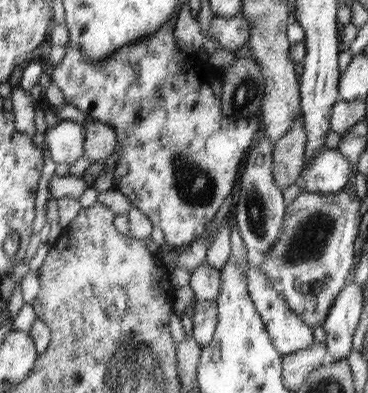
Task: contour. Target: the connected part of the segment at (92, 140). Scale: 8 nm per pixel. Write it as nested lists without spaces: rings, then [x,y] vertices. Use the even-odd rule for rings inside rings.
[[[95,119],[83,121],[85,134],[85,156],[93,161],[103,161],[115,151],[117,145],[117,130],[109,124]]]

